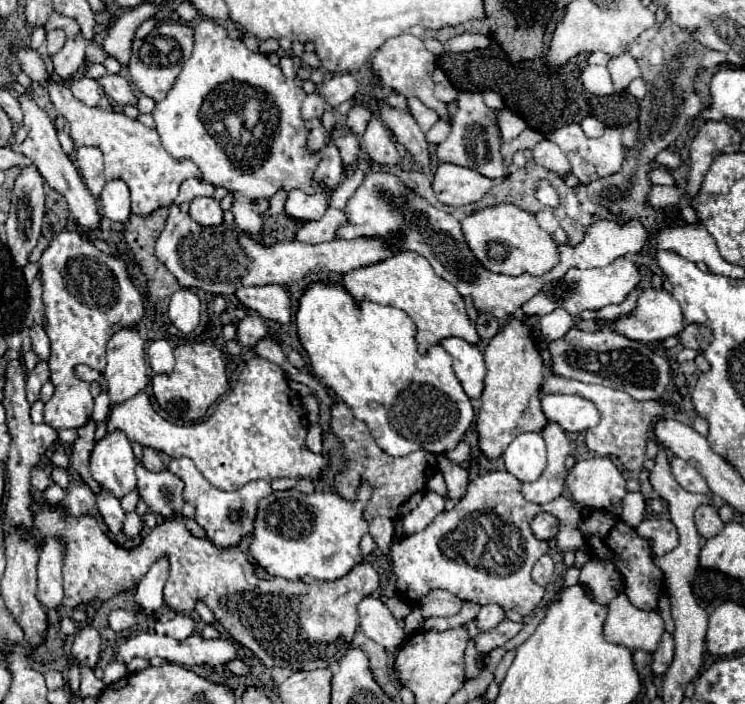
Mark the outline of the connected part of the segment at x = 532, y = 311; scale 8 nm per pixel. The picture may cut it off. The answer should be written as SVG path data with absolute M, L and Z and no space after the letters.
M624 256L616 258L612 264L604 268L588 268L588 270L570 268L562 280L554 280L546 284L530 302L522 306L522 310L528 316L544 316L556 308L564 308L572 316L578 316L582 310L600 310L604 306L624 302L628 294L640 286L640 282L642 282L642 274L638 266Z

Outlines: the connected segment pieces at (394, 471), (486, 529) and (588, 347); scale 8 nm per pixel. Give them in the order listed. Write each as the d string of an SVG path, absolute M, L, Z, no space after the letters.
M338 402L332 408L330 428L344 442L344 450L346 450L346 458L348 458L346 468L336 476L338 494L346 500L354 500L362 482L368 482L372 486L372 498L364 508L364 520L370 522L374 516L388 516L388 518L396 520L396 518L410 514L418 506L418 502L426 494L426 482L438 468L434 454L424 452L424 450L412 452L402 458L392 458L392 456L384 454L372 440L366 424L360 422L344 402Z
M486 472L472 480L468 484L466 496L448 512L440 512L430 526L426 526L422 532L394 540L392 544L392 566L398 582L398 592L404 596L404 586L406 586L406 598L416 602L420 596L426 596L434 588L444 588L452 594L456 594L462 600L470 600L476 604L490 604L496 602L504 610L514 610L522 616L528 616L536 610L536 606L544 598L544 588L538 586L530 572L534 562L548 552L548 542L546 540L536 540L530 524L536 514L540 512L550 512L550 514L572 514L576 520L580 518L580 512L574 508L570 498L556 498L544 506L534 504L524 500L520 494L522 482L516 480L510 472Z
M574 326L564 338L548 342L548 352L552 356L548 372L570 380L610 386L630 394L634 400L658 400L670 382L670 366L662 356L648 348L648 344L620 336L610 328L592 334Z

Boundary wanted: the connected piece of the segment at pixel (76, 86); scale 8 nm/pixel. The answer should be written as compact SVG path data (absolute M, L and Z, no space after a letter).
M76 74L72 76L72 80L68 82L72 94L82 100L86 106L98 106L100 98L102 98L102 88L96 80L84 76L84 74Z

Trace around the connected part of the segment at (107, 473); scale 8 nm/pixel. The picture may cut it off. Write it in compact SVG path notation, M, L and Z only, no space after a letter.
M122 432L106 434L92 450L90 474L92 478L116 498L124 498L136 488L136 458L130 440Z

